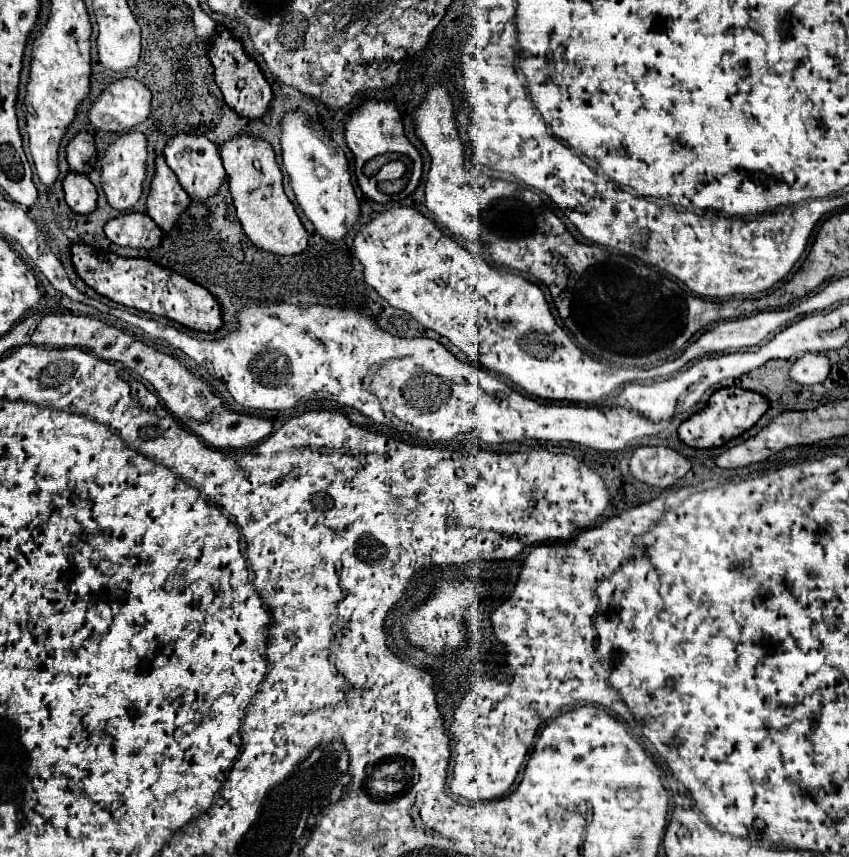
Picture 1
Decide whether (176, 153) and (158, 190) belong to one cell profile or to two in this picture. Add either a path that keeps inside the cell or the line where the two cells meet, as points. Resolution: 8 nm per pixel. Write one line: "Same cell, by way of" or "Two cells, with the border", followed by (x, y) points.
Two cells, with the border (164, 154), (167, 165), (175, 172), (179, 183), (187, 192), (187, 195), (193, 199)

